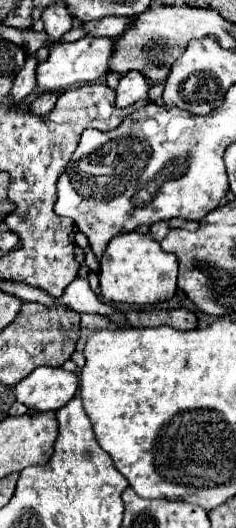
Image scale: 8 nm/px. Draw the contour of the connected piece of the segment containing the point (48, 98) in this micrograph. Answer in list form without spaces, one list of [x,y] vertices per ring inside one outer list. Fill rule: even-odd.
[[[45,91],[45,93],[41,93],[41,95],[33,101],[31,111],[33,111],[35,115],[47,115],[47,113],[53,109],[53,105],[57,103],[57,97],[59,97],[57,91]]]

